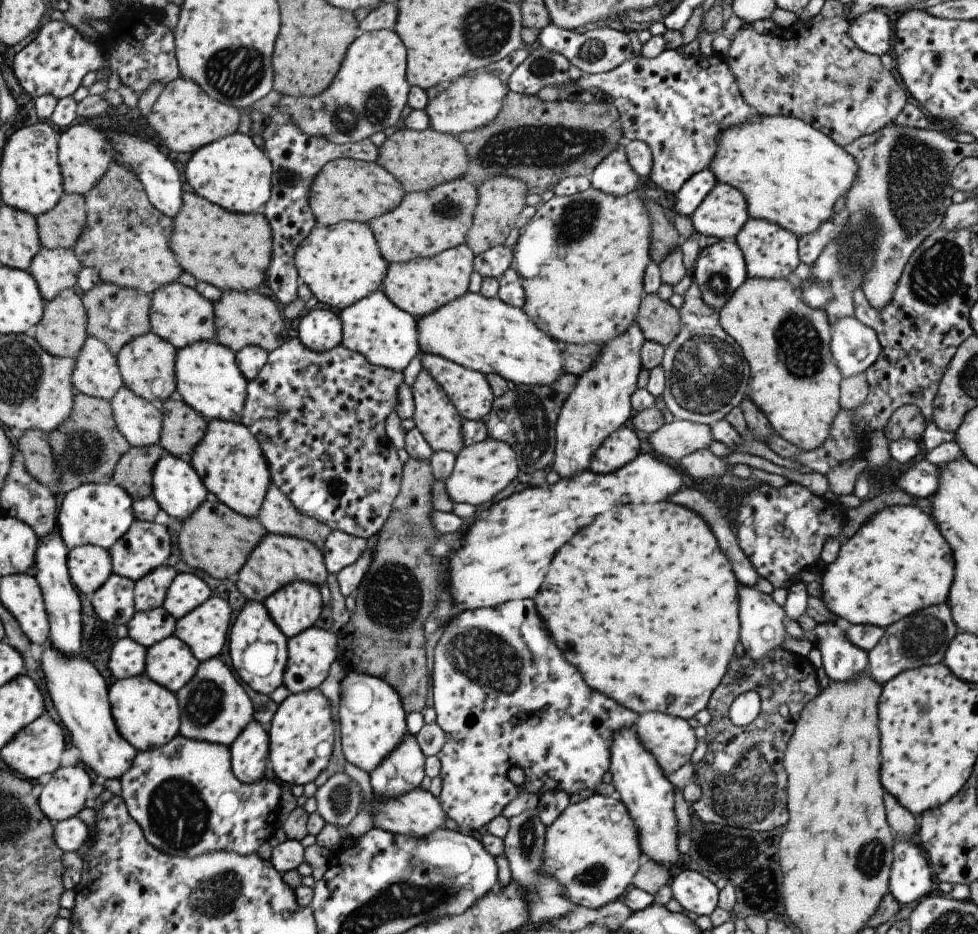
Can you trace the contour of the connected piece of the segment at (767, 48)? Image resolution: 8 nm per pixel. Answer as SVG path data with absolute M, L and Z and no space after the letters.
M846 13L832 18L797 20L788 28L759 34L743 24L730 41L725 60L743 101L753 107L759 116L787 116L799 118L815 130L825 134L838 146L845 147L859 136L875 133L887 124L894 123L905 104L904 92L883 67L880 58L859 50L847 35L851 19Z

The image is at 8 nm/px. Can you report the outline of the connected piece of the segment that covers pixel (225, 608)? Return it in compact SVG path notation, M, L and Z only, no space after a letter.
M211 596L185 617L176 620L172 636L179 638L201 663L220 653L229 630L229 620L229 604L217 596Z

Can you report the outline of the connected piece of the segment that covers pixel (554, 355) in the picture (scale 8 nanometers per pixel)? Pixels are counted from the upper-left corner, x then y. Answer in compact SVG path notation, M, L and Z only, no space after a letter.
M467 291L463 296L455 298L455 301L416 320L416 326L420 353L445 358L467 370L484 375L497 374L506 382L511 381L517 386L549 386L565 373L561 344L539 330L523 310L508 306L496 297L483 298L478 293Z

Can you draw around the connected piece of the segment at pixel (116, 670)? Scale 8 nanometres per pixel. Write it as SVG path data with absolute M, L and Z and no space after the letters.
M131 638L117 639L109 658L109 672L115 679L144 675L144 661L148 650Z

